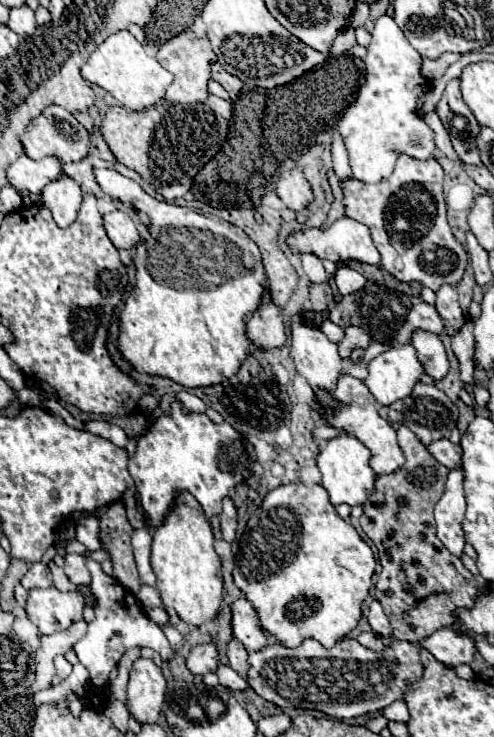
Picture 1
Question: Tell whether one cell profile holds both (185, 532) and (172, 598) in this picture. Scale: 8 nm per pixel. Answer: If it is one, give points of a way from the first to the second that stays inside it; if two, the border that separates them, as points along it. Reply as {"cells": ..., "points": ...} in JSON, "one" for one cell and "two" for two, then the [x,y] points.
{"cells":"one","points":[[182,565]]}

